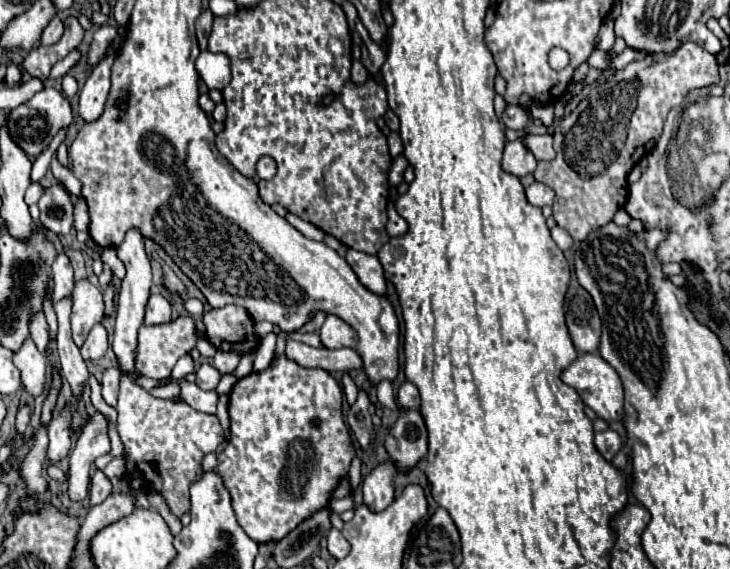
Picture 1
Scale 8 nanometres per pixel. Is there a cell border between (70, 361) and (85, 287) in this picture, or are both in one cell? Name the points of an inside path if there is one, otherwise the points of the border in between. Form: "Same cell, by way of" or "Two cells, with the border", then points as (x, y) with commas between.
Two cells, with the border (70, 297), (72, 300), (70, 327), (72, 328), (73, 340), (75, 341), (75, 344), (77, 344), (77, 346), (79, 347)

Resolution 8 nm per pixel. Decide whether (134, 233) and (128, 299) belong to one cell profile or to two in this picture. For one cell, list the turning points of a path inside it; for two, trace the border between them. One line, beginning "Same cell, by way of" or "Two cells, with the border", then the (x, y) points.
Same cell, by way of (140, 262), (126, 289)

